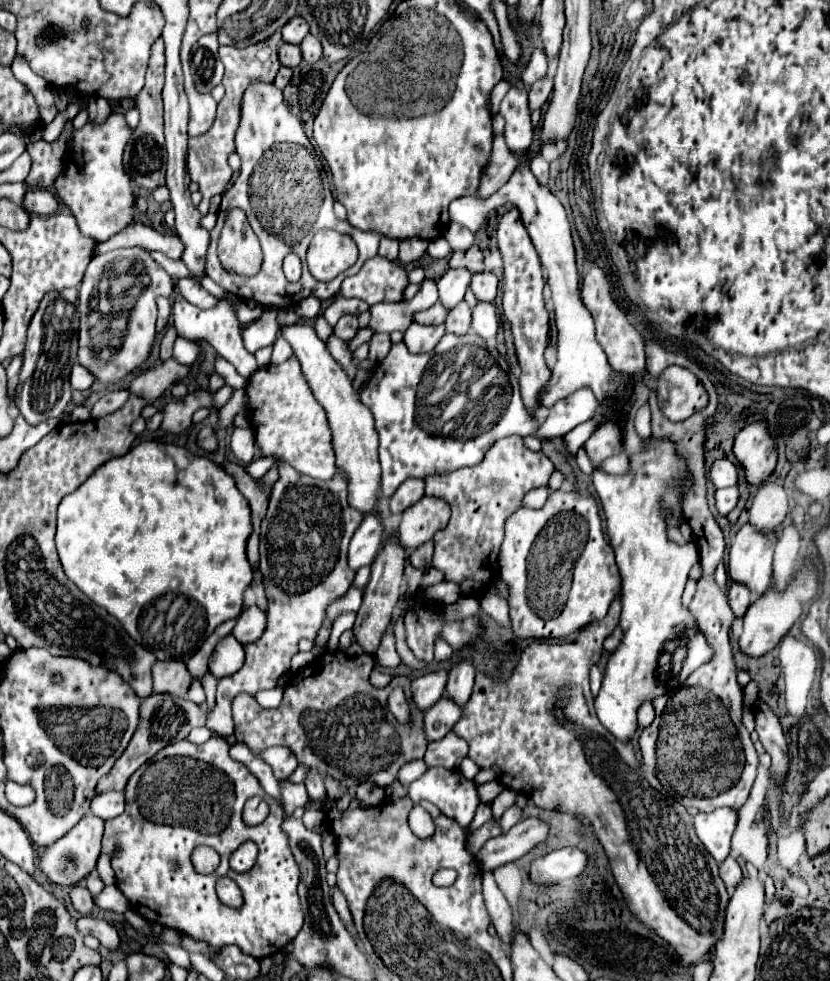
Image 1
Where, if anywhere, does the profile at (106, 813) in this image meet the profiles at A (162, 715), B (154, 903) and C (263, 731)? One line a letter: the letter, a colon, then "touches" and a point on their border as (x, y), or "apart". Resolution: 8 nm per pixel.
A: touches (109, 791)
B: touches (122, 811)
C: apart

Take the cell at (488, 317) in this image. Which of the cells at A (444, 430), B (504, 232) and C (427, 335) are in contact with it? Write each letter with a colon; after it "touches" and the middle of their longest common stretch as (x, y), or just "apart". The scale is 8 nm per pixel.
A: touches (479, 335)
B: touches (500, 315)
C: apart

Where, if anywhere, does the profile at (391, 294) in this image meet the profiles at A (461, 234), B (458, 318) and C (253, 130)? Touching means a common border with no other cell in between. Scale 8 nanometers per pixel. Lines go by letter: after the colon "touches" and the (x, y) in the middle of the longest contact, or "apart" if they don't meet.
A: apart
B: apart
C: touches (356, 273)

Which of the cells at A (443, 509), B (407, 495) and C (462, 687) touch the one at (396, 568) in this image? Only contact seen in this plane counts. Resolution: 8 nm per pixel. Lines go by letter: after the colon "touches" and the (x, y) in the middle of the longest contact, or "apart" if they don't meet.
A: touches (401, 543)
B: apart
C: apart

